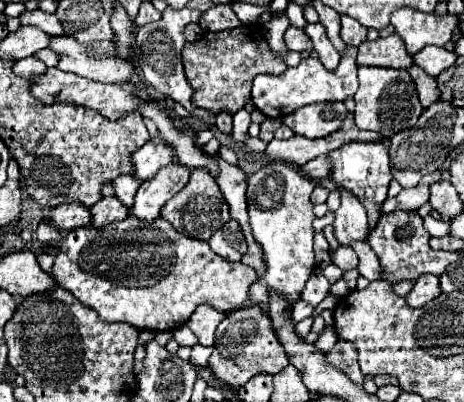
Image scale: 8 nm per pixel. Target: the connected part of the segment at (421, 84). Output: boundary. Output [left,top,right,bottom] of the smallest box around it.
[407,65,439,109]

